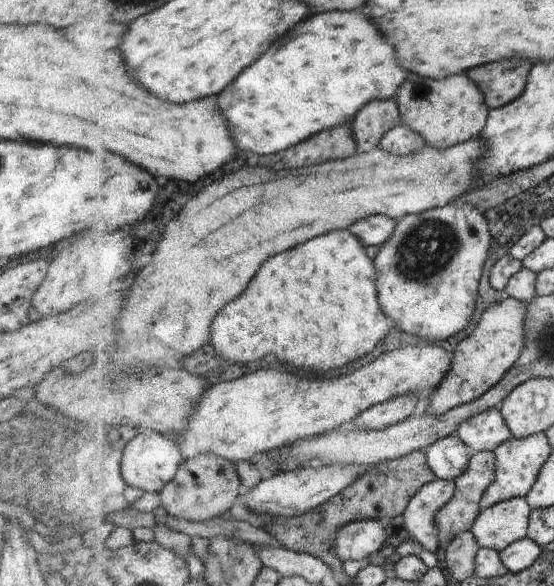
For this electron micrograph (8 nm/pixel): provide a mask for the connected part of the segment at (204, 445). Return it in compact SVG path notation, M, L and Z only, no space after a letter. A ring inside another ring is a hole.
M404 346L394 351L386 352L378 359L353 373L333 379L306 380L288 372L272 370L270 366L260 366L248 376L235 381L212 385L202 396L199 404L191 412L187 429L180 435L172 436L183 452L185 461L201 454L217 454L233 463L249 460L254 462L256 456L262 453L276 451L282 447L295 445L314 437L331 433L352 423L368 409L383 402L404 395L417 395L429 399L444 382L453 365L453 357L446 348L437 346Z

